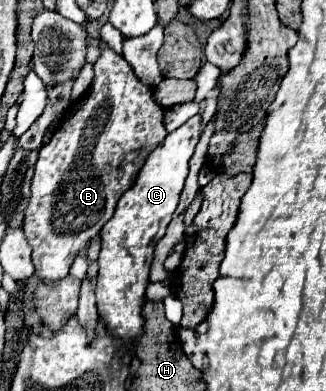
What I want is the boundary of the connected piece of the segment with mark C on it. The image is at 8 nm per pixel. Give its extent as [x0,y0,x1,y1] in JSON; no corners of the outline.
[97,114,201,346]

